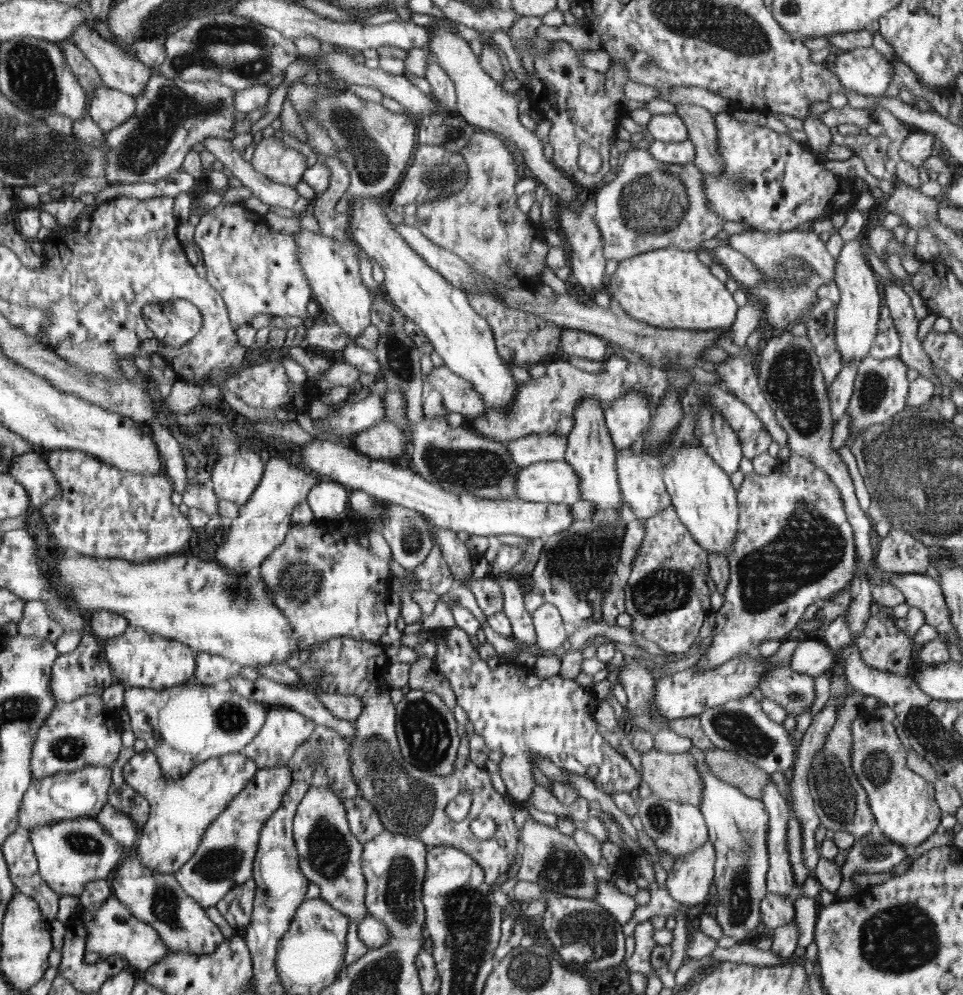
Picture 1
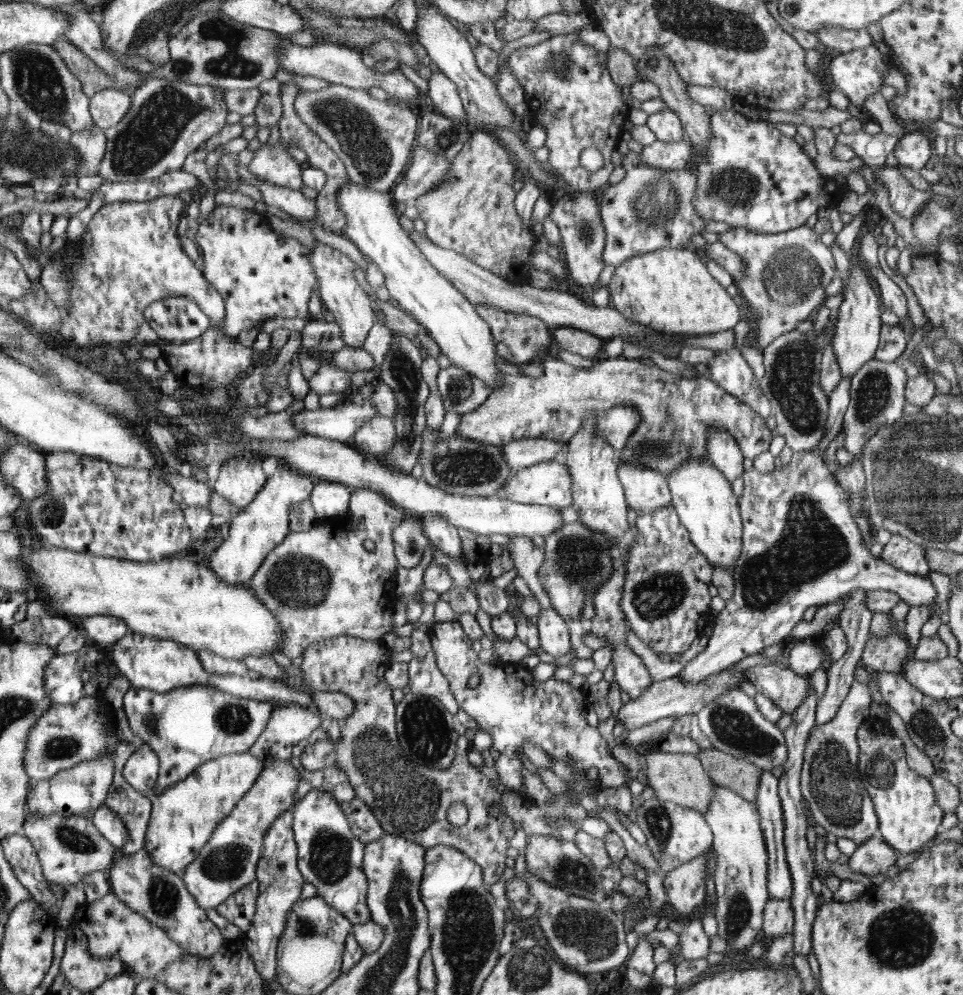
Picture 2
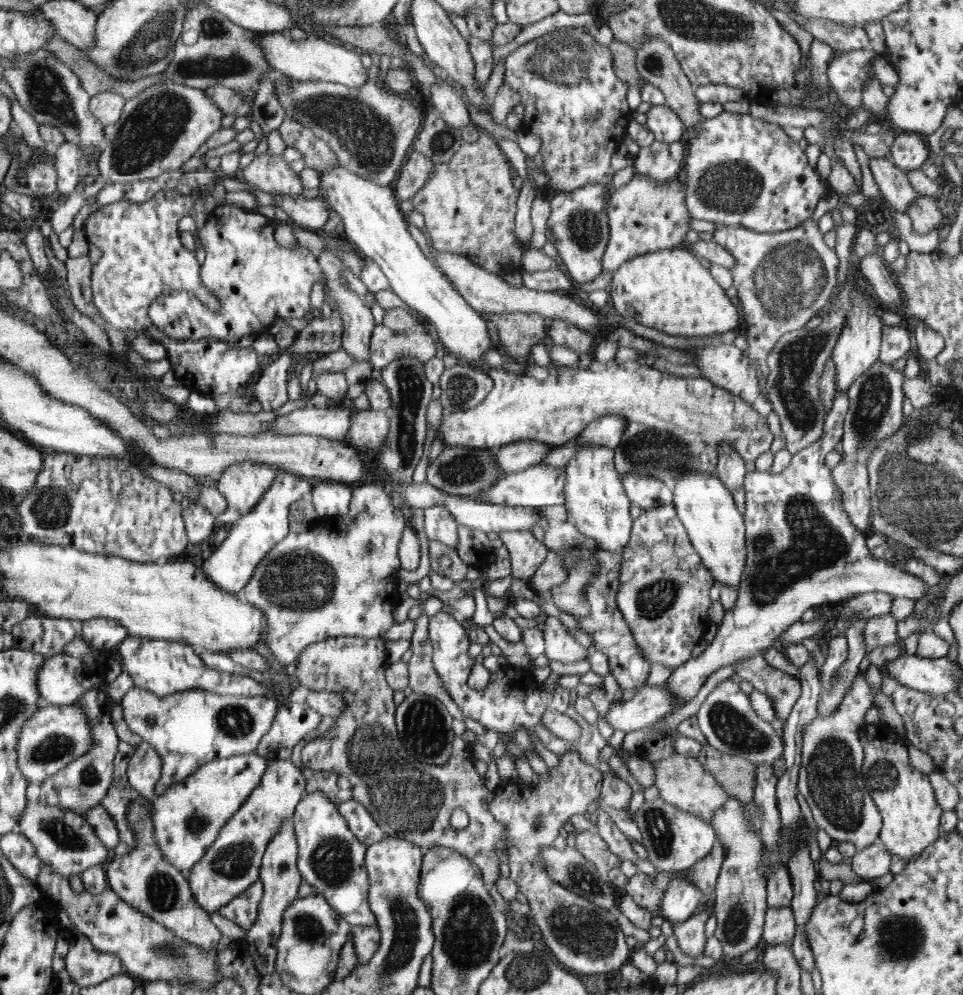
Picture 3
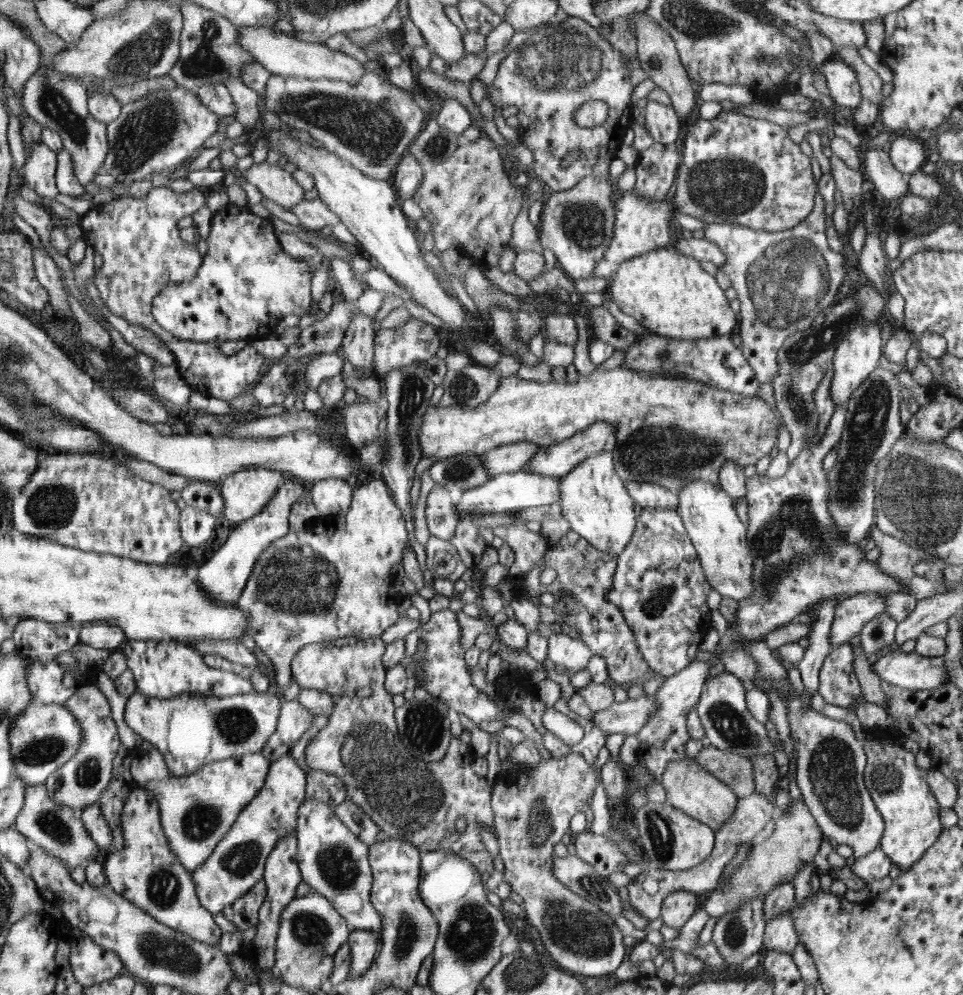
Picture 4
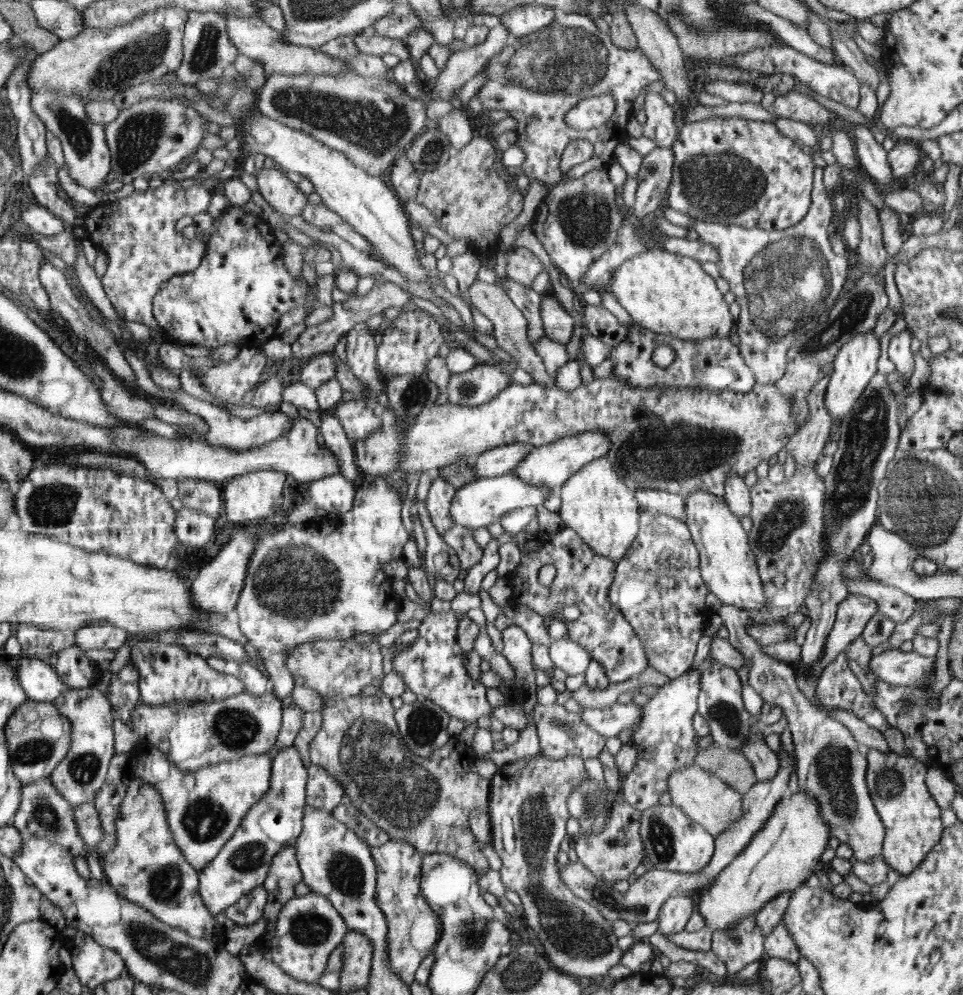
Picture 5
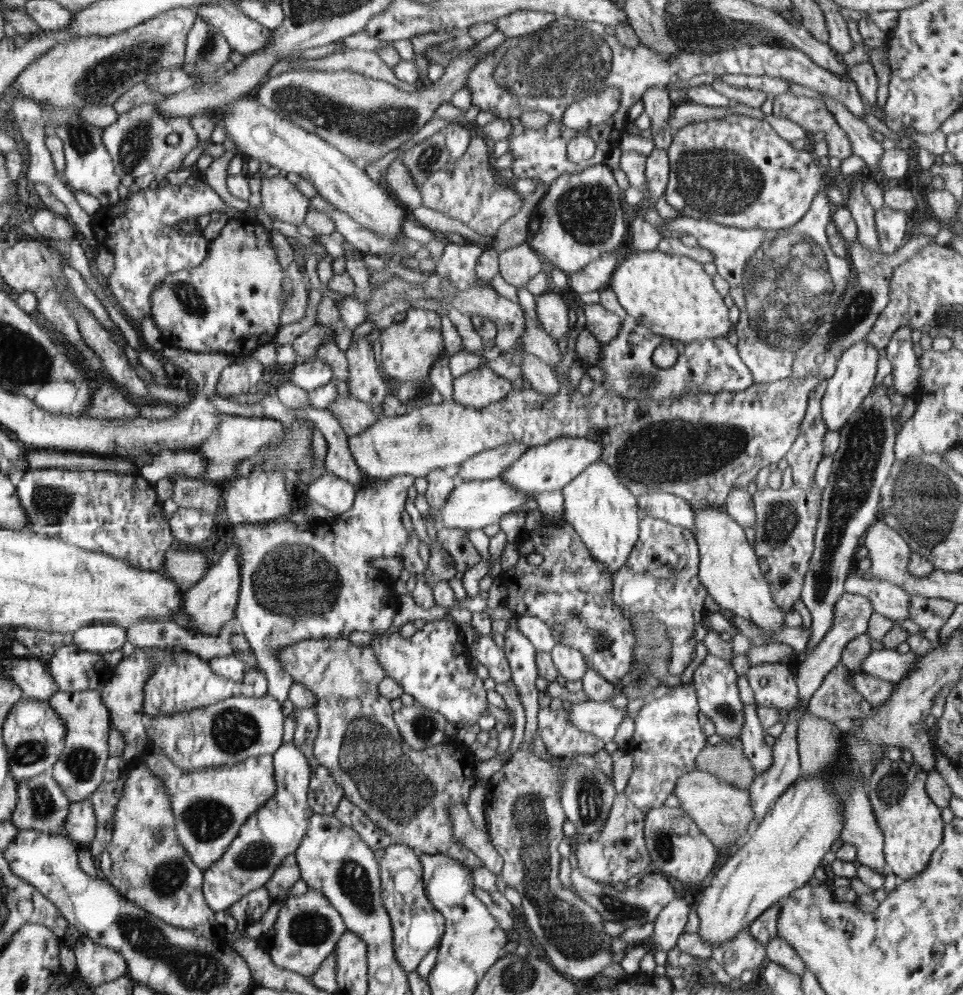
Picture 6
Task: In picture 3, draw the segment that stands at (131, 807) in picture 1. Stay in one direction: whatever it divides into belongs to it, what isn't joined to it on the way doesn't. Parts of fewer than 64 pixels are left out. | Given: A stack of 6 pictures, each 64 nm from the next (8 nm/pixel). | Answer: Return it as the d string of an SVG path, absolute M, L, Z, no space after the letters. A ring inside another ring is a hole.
M122 741L119 742L114 760L114 779L108 792L100 801L100 805L106 809L106 812L109 812L121 830L121 842L118 843L117 847L111 849L116 855L126 854L136 847L136 836L134 836L134 832L130 828L130 822L128 822L128 814L130 812L128 803L133 800L136 792L130 785L129 776L126 774L130 757L134 751L135 747L133 745Z

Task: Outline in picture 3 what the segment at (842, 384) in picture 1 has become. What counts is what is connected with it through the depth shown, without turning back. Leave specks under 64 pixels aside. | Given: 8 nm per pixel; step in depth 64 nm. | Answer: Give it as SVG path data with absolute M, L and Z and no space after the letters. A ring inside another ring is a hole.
M838 392L832 400L832 408L826 414L823 434L811 447L792 455L792 462L781 474L768 472L747 472L743 489L746 491L746 559L745 574L737 594L736 604L724 612L714 640L698 657L692 657L682 666L674 669L667 679L668 692L676 698L678 708L688 704L712 672L722 666L734 664L738 659L763 654L774 646L782 635L801 620L802 614L820 604L839 605L845 600L868 592L888 593L894 597L920 599L928 594L929 586L908 572L901 572L888 559L875 559L866 546L868 534L864 534L847 520L842 509L841 495L834 485L831 471L825 465L825 457L833 451L842 439L843 422L849 407L846 392Z

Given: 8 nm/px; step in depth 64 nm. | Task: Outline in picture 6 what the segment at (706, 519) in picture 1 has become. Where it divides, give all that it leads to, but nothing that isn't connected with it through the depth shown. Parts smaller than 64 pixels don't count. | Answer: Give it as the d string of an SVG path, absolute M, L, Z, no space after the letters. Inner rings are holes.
M711 507L706 511L694 509L697 527L693 529L700 545L700 580L709 590L710 596L721 608L728 608L736 616L754 622L764 630L764 636L773 638L782 632L784 616L780 605L774 600L769 582L761 573L757 553L748 544L742 526L738 525L728 511L722 507Z

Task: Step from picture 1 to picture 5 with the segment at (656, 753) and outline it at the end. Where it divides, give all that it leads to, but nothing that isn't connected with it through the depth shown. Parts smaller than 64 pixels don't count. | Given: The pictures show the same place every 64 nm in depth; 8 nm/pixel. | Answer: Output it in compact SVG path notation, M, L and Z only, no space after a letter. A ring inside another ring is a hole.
M694 764L684 766L680 770L674 770L668 778L668 792L671 796L672 804L681 808L698 824L702 824L713 834L715 840L722 832L728 830L732 824L736 823L744 811L744 794L738 792L706 769Z

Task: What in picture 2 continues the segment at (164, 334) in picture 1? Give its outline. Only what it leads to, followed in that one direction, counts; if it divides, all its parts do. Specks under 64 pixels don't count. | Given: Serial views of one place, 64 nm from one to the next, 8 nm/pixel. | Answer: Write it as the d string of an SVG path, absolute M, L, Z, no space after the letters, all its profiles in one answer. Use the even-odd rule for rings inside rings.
M170 295L149 304L145 310L150 328L170 344L182 344L200 338L212 321L192 299Z

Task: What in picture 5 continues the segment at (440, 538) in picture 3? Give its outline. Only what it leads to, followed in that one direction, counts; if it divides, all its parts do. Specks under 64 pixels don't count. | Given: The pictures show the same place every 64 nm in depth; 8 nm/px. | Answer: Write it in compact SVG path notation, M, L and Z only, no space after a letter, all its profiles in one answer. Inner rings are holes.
M432 474L432 484L428 490L428 498L426 498L426 509L430 514L430 521L434 523L436 531L442 533L448 531L454 526L455 521L450 517L450 508L452 507L453 497L457 492L448 480L444 480L438 474Z

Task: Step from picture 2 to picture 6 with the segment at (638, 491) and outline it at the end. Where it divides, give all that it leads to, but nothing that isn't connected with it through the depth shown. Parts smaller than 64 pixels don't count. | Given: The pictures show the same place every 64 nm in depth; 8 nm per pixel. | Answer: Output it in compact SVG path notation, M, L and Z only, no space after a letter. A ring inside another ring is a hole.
M669 493L644 494L637 497L637 505L650 518L658 518L670 525L682 526L692 531L697 527L694 509L682 497Z

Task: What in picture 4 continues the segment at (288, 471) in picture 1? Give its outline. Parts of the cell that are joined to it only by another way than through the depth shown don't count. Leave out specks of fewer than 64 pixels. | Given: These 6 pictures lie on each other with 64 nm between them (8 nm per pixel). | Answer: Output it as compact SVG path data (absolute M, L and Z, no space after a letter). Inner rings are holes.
M286 476L285 482L278 487L276 495L266 506L265 511L254 516L253 519L242 520L234 524L226 542L210 560L200 567L198 572L197 584L206 590L206 596L210 596L210 600L218 600L224 604L237 604L258 558L261 558L270 544L281 539L290 531L290 506L298 500L298 496L302 496L302 492L304 492L302 481Z

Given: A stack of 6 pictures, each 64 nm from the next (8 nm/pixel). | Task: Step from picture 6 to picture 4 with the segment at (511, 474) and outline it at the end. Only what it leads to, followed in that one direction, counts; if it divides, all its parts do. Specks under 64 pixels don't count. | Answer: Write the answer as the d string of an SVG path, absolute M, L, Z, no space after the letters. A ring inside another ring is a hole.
M610 422L594 423L585 431L578 432L570 439L564 440L560 444L548 447L540 447L536 455L525 465L523 471L535 473L536 475L553 477L556 481L567 478L578 464L586 461L590 456L598 455L602 452L612 451L617 445L616 429Z

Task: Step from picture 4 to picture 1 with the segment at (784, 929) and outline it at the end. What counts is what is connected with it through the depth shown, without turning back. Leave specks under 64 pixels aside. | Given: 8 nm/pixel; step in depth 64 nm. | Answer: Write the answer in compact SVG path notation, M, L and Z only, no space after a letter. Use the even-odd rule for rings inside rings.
M770 892L762 899L762 923L766 928L776 931L795 920L794 897Z

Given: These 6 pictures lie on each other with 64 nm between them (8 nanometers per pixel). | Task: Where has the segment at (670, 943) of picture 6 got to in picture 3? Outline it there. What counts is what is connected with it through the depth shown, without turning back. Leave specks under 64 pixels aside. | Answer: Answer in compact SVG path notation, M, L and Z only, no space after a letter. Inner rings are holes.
M674 871L674 878L668 884L661 902L661 913L664 920L678 925L689 920L704 903L705 896L690 880L680 876L680 871Z

